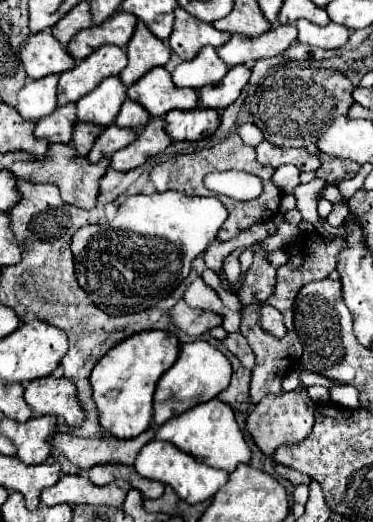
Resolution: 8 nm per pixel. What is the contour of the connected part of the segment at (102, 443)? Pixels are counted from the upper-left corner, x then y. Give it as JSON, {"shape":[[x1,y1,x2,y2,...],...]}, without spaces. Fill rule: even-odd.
{"shape":[[149,428,133,440,115,440,111,436,103,438,77,438,71,434,53,434,49,444,65,454,65,458,77,466,81,472,99,464,127,464,133,466,139,450,153,440,155,430]]}

